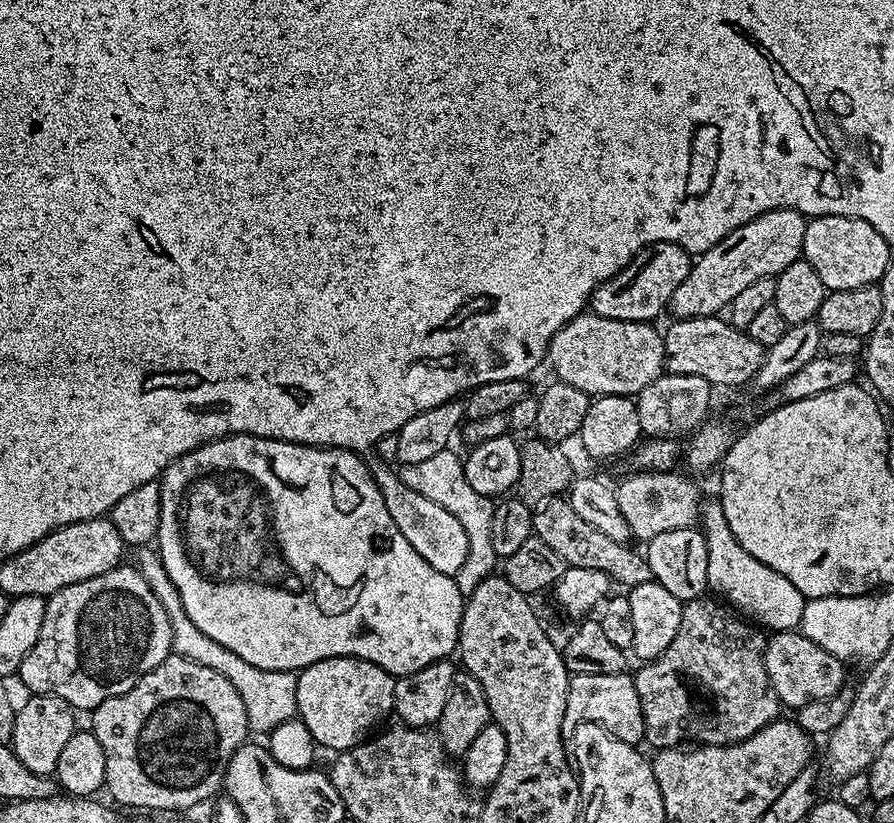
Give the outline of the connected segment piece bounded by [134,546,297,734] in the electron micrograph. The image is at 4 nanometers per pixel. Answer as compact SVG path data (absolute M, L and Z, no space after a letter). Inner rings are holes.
M140 546L135 549L135 552L135 567L144 573L146 582L154 590L154 594L162 602L162 606L170 618L172 652L190 662L210 666L210 670L218 670L218 674L222 674L222 678L230 678L230 686L234 686L234 690L238 690L238 694L242 694L242 704L246 706L246 714L248 715L248 726L253 733L271 733L273 728L293 719L297 715L297 673L262 670L258 666L250 666L250 662L246 662L246 658L240 658L238 654L234 654L234 650L228 650L226 646L222 646L214 638L208 638L190 620L190 614L184 609L174 582L170 582L170 574L166 574L166 570L162 566L159 551L152 546Z

